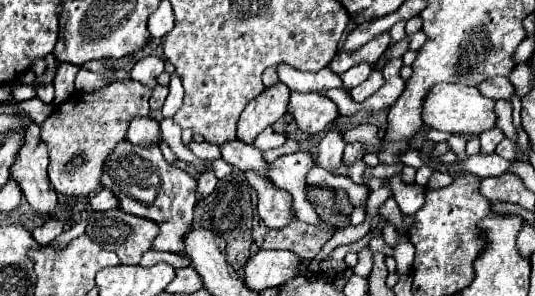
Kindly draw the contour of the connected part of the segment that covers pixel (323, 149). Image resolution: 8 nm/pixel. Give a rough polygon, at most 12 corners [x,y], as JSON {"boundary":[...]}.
{"boundary":[[327,130],[319,142],[319,166],[333,172],[345,150],[343,130]]}

